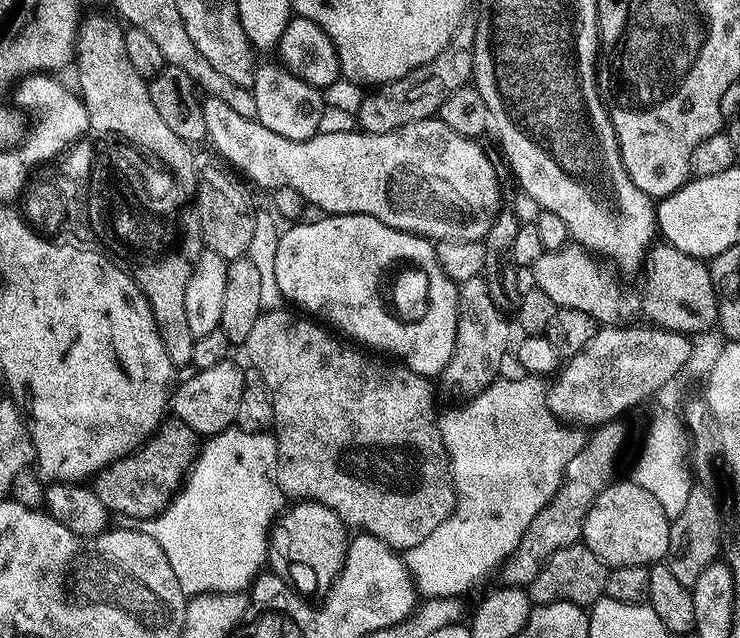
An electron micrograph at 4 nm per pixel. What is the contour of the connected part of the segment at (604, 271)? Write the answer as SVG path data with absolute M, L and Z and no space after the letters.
M569 242L562 246L562 250L544 251L542 258L534 262L530 269L531 283L538 290L543 290L557 308L569 308L570 310L582 310L582 314L590 314L601 325L608 326L621 312L628 316L632 312L632 304L624 300L620 304L620 284L616 276L611 272L609 261L601 258L583 245Z

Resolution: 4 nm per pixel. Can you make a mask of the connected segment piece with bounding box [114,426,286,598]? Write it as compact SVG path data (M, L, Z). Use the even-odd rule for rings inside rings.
M235 426L227 428L216 436L207 437L199 445L196 461L188 469L180 491L157 516L148 520L116 516L115 527L150 534L150 538L162 546L162 554L166 554L166 562L170 562L174 569L178 586L182 586L185 596L195 598L205 594L244 592L265 567L268 531L271 528L273 531L274 521L286 504L284 491L276 485L274 475L277 458L276 437L271 431L247 432Z

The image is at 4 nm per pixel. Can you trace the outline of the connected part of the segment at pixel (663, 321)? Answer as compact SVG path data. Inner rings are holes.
M656 242L643 257L644 264L644 316L645 321L654 322L655 327L668 328L671 332L708 332L717 327L720 318L720 297L716 294L716 283L712 280L709 265L701 257L691 256L667 242Z

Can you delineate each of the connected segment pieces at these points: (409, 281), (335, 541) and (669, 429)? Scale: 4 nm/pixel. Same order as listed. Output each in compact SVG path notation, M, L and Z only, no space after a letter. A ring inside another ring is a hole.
M324 214L319 218L321 220L310 220L308 218L303 222L293 223L291 226L285 227L280 233L278 254L274 257L274 279L278 281L278 290L281 297L289 305L297 304L297 306L292 306L303 310L309 317L331 326L337 333L345 332L345 334L340 334L347 337L349 341L355 342L368 350L377 348L380 352L389 352L392 358L399 358L404 367L414 370L418 374L429 378L439 377L454 354L456 331L460 325L460 319L458 318L460 290L457 281L451 280L446 274L446 270L440 265L438 254L436 253L436 244L426 236L416 236L413 232L403 232L397 228L386 226L382 222L378 222L378 218L373 216L333 216Z
M298 500L291 506L293 508L289 507L278 520L278 532L280 528L280 536L284 539L285 557L307 562L316 568L320 583L329 589L344 565L350 529L342 518L338 518L338 514L334 514L334 510L330 510L330 506L322 506L313 500Z
M672 412L653 414L648 433L644 436L644 445L640 448L640 457L636 460L636 469L631 476L635 484L642 486L642 490L650 490L650 494L658 498L658 506L662 506L670 518L682 514L682 506L686 506L686 498L694 486L694 480L688 477L688 468L684 465L684 459L687 461L690 456L686 433L681 417Z

